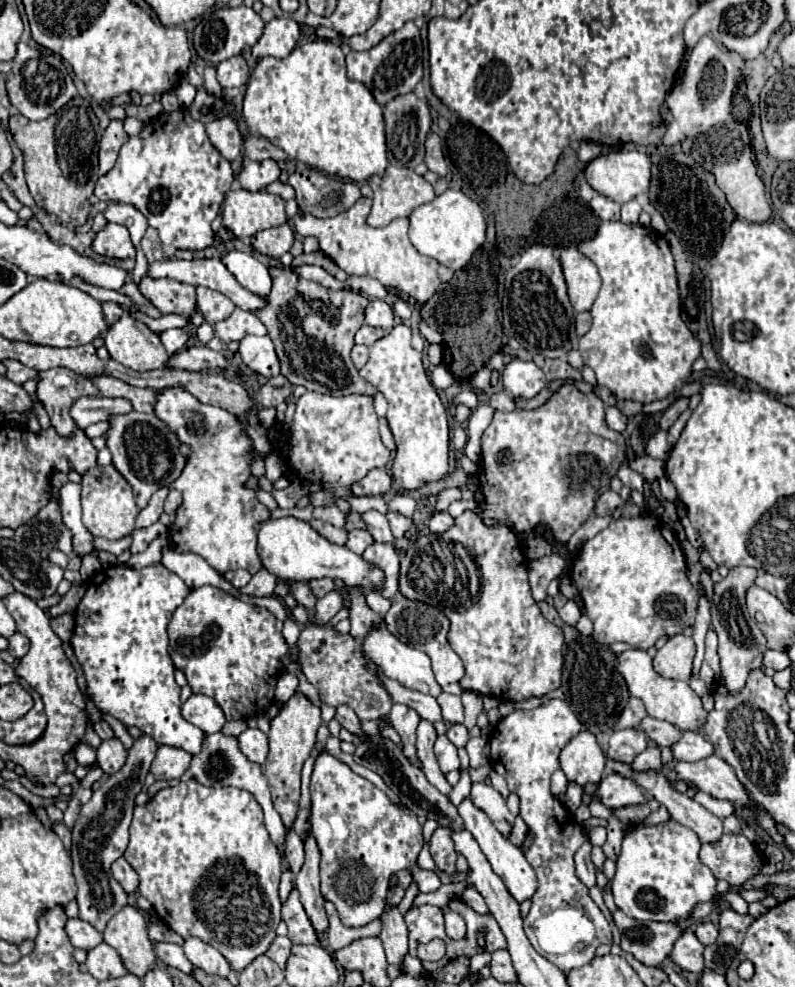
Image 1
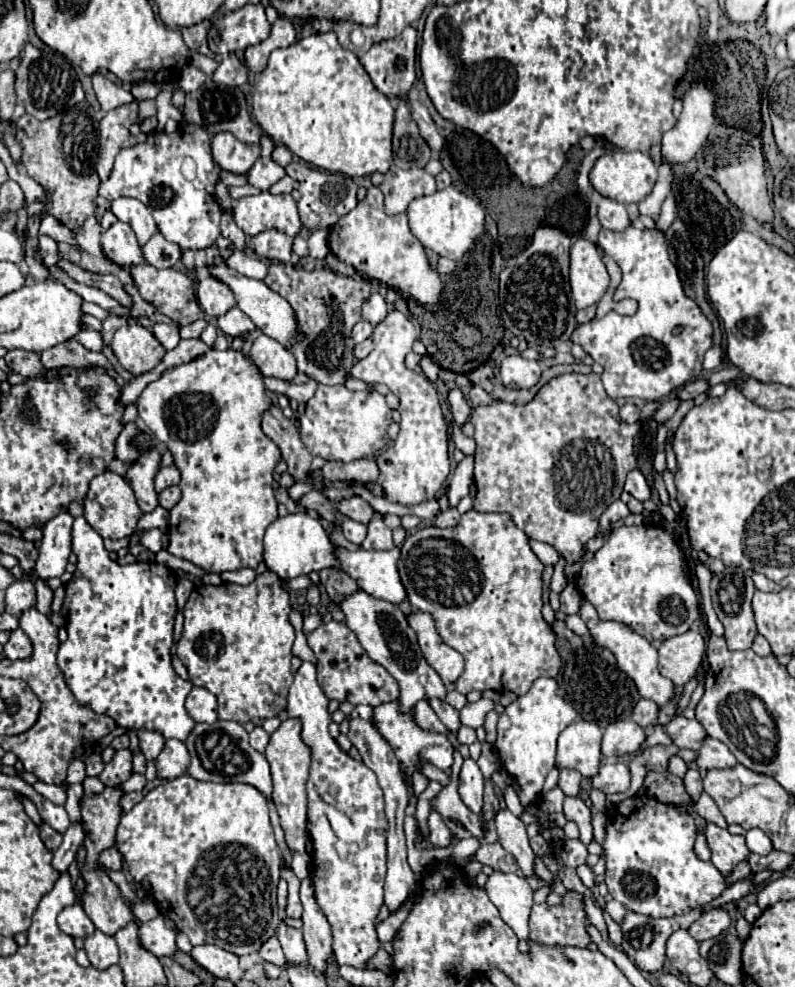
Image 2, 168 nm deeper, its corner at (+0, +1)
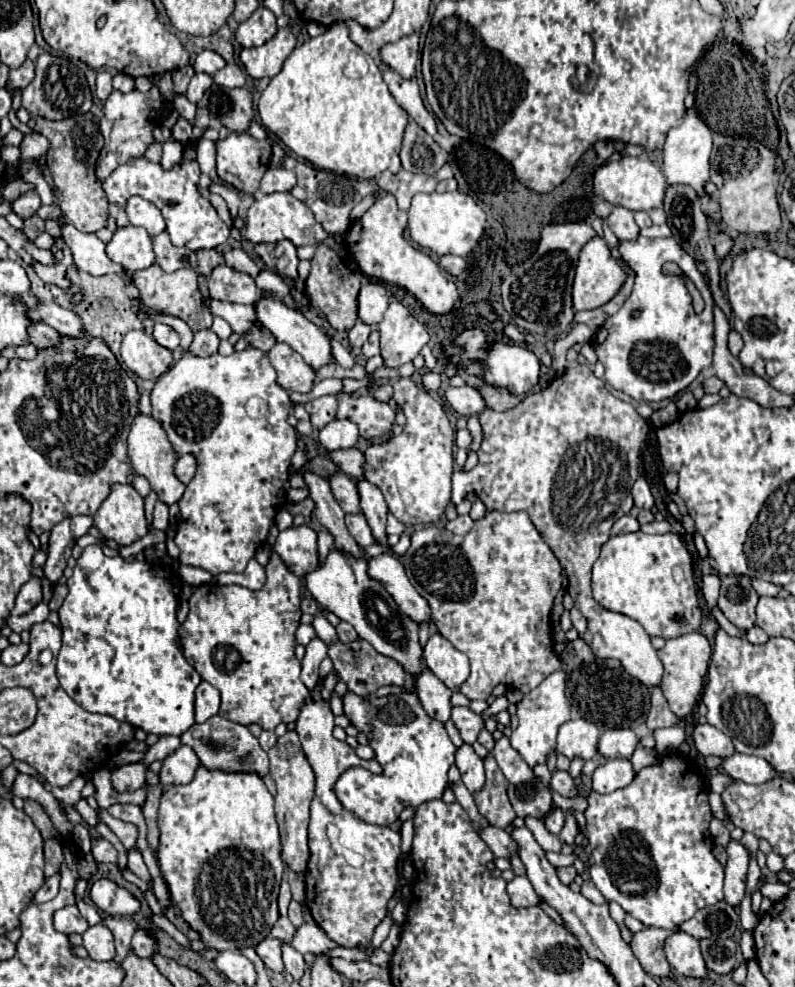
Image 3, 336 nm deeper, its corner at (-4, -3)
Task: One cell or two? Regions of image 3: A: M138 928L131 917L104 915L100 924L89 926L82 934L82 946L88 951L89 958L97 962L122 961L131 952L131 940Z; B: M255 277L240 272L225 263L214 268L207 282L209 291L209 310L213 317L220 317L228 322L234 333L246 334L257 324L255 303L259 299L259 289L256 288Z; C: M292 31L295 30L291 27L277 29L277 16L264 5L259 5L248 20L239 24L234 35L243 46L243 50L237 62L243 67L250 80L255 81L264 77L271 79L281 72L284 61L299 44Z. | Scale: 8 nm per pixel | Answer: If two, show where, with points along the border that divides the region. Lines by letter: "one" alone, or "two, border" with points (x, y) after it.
A: two, border (101, 923), (113, 936), (113, 959)
B: two, border (209, 300), (215, 298), (254, 305)
C: two, border (277, 29), (271, 37), (260, 45), (243, 48)

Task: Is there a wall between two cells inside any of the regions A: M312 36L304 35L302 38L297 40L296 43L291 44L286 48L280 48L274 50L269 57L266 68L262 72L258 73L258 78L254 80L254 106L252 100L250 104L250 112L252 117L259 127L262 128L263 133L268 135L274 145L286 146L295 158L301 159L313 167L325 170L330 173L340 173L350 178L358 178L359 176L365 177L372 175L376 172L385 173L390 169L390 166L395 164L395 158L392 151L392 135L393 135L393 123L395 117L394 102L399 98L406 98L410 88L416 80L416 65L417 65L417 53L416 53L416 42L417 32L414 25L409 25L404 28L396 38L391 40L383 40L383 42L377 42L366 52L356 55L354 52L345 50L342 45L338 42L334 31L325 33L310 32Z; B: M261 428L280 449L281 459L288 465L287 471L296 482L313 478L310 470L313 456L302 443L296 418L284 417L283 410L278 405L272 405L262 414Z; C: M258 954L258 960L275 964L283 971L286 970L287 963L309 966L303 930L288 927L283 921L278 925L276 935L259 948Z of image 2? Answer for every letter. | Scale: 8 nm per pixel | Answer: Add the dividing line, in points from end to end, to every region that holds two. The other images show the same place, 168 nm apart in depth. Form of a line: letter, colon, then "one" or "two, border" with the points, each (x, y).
A: two, border (359, 55), (359, 63), (373, 85), (381, 93), (393, 100)
B: one
C: two, border (274, 935), (277, 937), (287, 962)

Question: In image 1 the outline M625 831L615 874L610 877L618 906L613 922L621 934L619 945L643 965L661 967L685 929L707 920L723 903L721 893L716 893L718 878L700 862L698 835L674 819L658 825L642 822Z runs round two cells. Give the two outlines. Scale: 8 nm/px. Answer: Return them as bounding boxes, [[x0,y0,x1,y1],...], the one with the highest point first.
[[610,819,718,923],[613,893,722,967]]

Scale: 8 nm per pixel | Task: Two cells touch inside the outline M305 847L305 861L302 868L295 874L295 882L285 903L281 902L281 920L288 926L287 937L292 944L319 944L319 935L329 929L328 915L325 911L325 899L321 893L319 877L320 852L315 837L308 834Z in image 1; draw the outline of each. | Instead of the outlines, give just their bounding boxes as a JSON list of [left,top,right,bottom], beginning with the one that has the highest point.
[[295,834,329,935],[281,883,319,944]]

